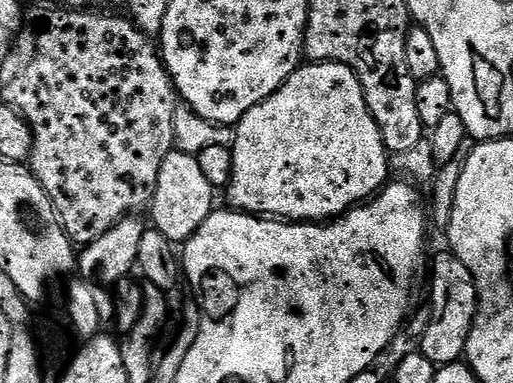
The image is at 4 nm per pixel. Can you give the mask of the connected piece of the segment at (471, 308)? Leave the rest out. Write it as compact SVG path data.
M443 251L434 261L434 282L430 285L430 301L434 310L430 313L430 322L422 333L420 352L435 367L452 365L463 360L468 335L478 318L478 284L470 268L456 254Z

